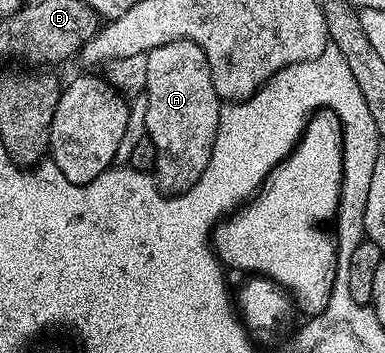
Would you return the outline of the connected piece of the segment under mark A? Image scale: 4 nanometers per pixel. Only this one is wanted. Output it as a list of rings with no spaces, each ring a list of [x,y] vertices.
[[[179,40],[149,51],[147,82],[143,93],[147,100],[146,132],[157,149],[155,177],[166,195],[183,192],[207,168],[213,155],[215,136],[223,99],[215,92],[211,64],[199,44]]]

